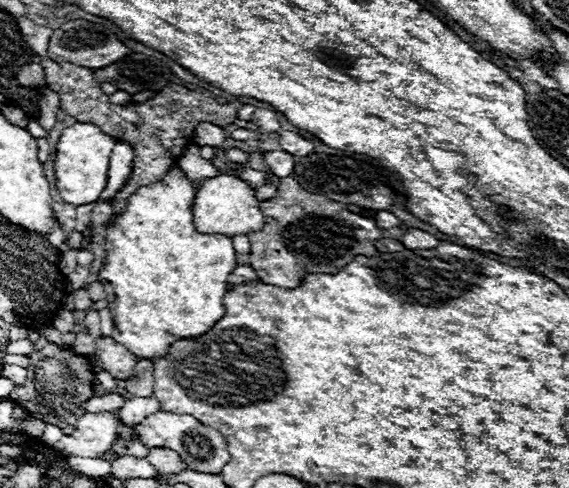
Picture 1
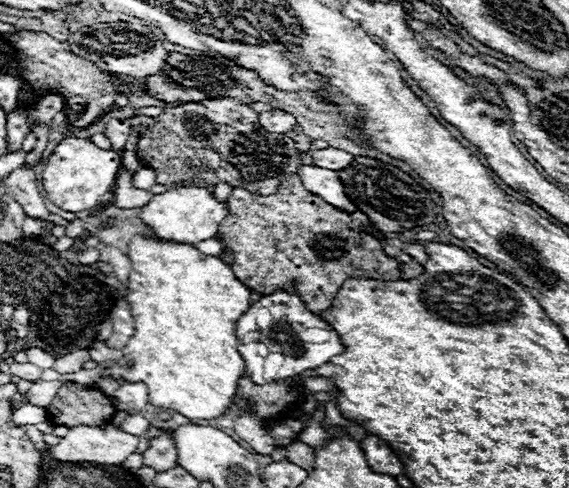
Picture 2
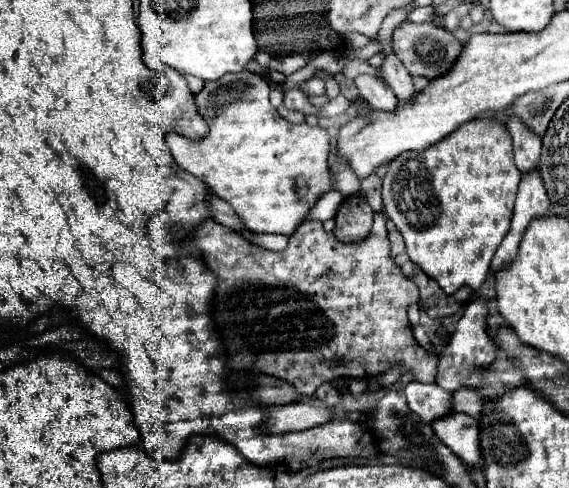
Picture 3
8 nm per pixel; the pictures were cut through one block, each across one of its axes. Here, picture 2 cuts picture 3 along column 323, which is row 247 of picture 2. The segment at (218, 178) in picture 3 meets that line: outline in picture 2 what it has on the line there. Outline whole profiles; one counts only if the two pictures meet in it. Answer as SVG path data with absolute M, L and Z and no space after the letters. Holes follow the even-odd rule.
M136 234L136 236L132 236L132 240L130 240L130 244L128 244L126 256L128 256L130 262L132 262L132 272L130 272L128 294L126 294L124 298L126 298L126 302L130 302L136 330L134 330L134 336L128 340L126 348L122 348L124 358L118 360L118 366L104 368L102 374L112 374L114 378L122 376L122 378L126 378L128 382L144 382L146 388L148 388L148 394L150 394L150 404L162 406L162 408L172 408L172 410L184 414L184 416L190 418L190 420L192 420L192 418L208 420L208 418L216 418L216 416L224 414L224 410L234 402L234 394L236 394L236 388L238 388L238 378L244 374L244 358L242 358L240 352L236 350L236 348L238 348L236 322L238 322L238 318L240 318L240 316L248 310L248 306L250 306L250 288L248 288L246 284L242 284L242 282L232 274L230 266L228 266L226 262L222 262L222 258L218 258L218 256L206 256L206 254L202 254L200 250L196 250L192 244L174 244L174 242L168 242L168 240L160 240L160 238L156 238L156 236Z

